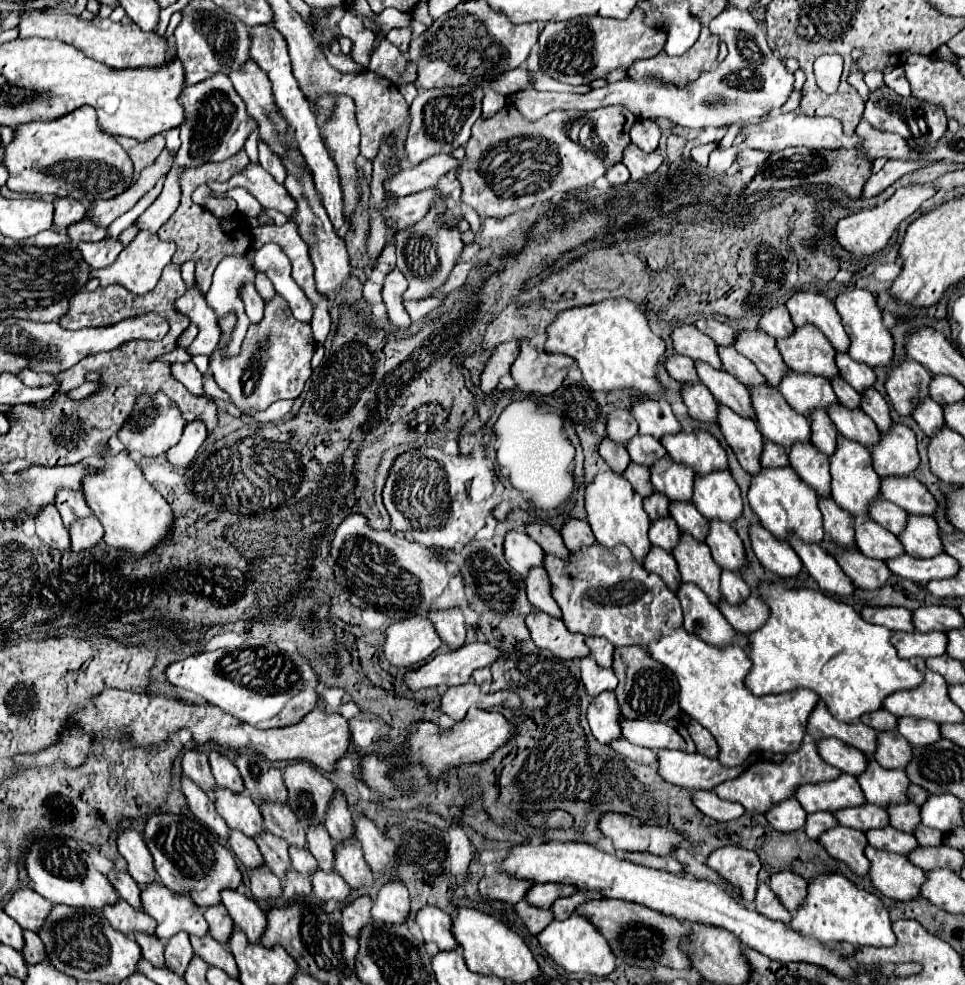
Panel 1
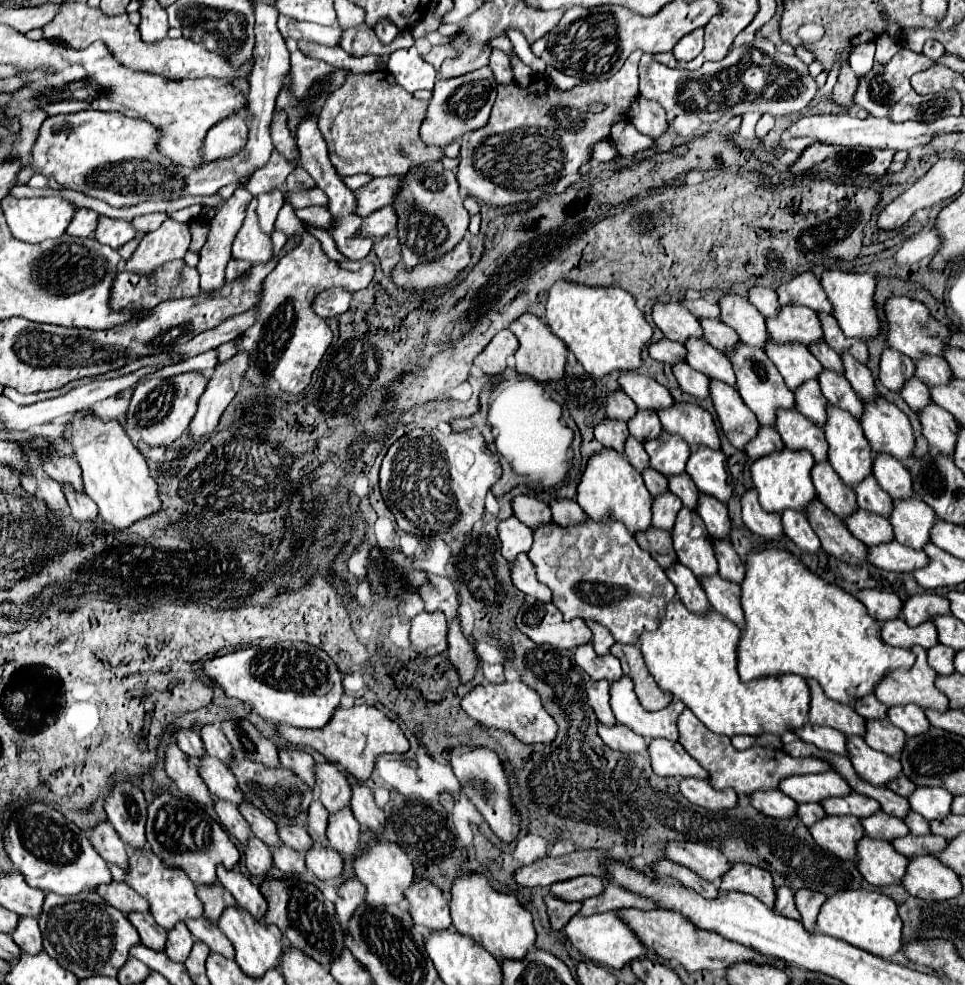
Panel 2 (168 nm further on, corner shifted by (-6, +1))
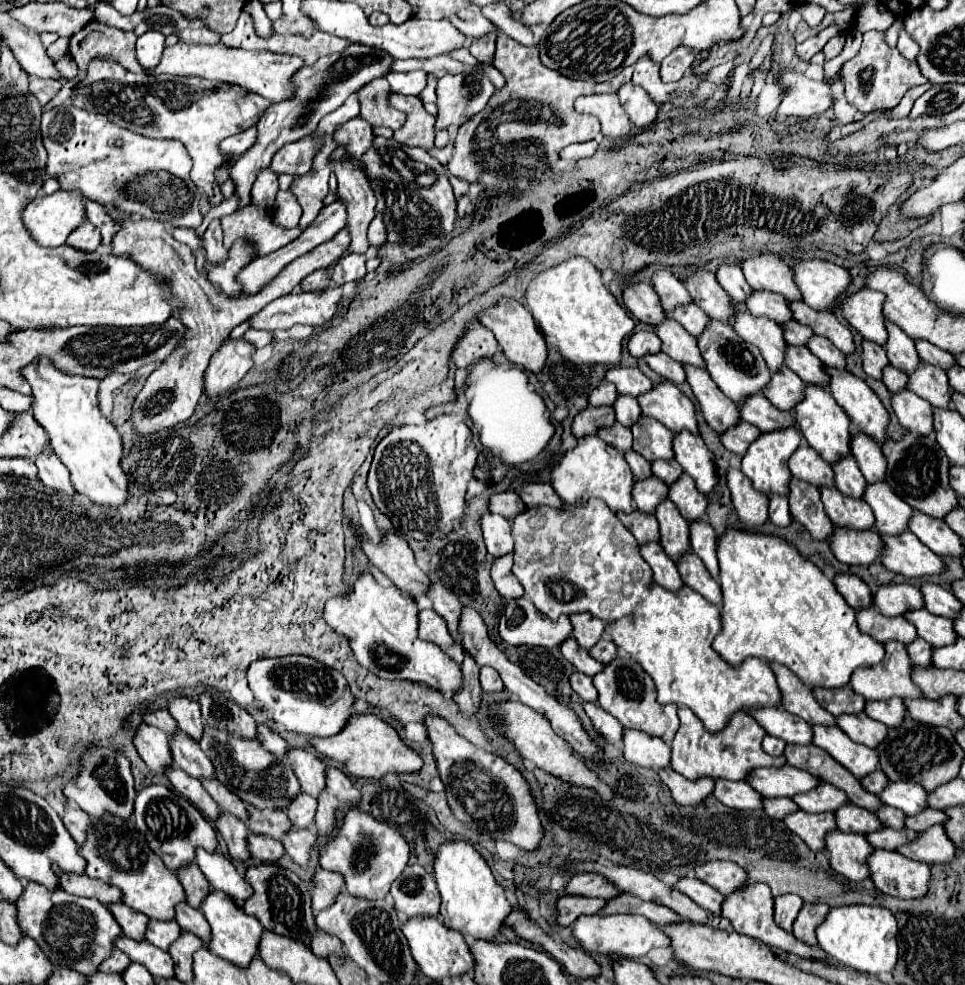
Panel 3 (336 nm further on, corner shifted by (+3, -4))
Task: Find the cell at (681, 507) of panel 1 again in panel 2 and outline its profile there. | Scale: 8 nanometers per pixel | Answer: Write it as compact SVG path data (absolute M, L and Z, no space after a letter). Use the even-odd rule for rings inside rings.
M682 473L682 475L672 475L668 477L668 489L682 499L684 507L688 509L696 509L696 503L698 503L698 487L694 485L694 481L690 481L690 475L688 473Z

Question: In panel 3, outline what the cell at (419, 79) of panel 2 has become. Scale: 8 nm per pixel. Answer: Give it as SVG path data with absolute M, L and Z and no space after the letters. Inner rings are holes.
M417 70L417 72L389 72L387 82L391 84L391 90L397 94L411 94L419 96L421 90L427 84L427 72Z

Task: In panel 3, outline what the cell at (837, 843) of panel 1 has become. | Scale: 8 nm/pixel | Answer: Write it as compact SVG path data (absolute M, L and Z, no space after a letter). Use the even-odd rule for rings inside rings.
M799 810L797 814L789 814L785 820L785 826L793 830L813 852L825 850L825 836L837 828L835 814L833 812L821 812L821 814L807 814Z

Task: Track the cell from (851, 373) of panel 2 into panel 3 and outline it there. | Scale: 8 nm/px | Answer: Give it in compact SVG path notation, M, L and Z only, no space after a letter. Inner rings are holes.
M813 336L807 344L807 348L829 368L835 368L835 370L845 370L847 362L845 362L845 356L841 354L841 350L837 350L825 336Z

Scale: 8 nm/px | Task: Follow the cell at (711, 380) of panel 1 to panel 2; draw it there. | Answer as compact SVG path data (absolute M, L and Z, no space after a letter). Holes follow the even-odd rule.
M688 337L684 347L686 363L692 369L708 375L710 379L720 379L734 387L734 371L730 369L730 361L726 361L726 357L718 349L714 349L706 339Z

